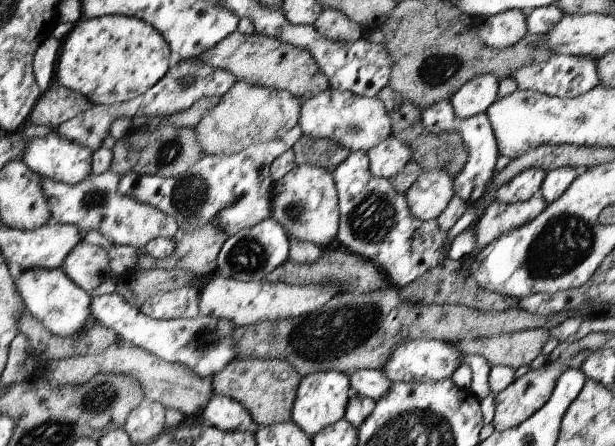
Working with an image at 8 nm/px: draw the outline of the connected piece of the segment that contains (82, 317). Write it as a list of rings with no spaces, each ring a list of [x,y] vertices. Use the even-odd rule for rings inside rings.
[[[62,268],[25,271],[18,278],[17,290],[25,303],[25,309],[40,319],[45,327],[58,337],[78,337],[94,318],[93,296],[85,288],[78,287]]]

